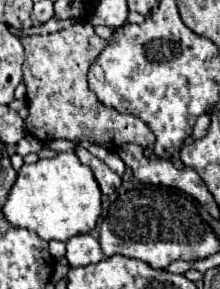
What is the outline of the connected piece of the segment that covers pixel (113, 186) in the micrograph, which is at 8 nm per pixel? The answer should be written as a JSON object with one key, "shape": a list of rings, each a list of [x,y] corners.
{"shape":[[[78,147],[78,149],[76,149],[76,155],[80,157],[82,163],[86,163],[86,165],[92,167],[92,171],[94,171],[94,175],[96,175],[96,179],[98,179],[100,189],[102,189],[104,195],[112,195],[112,193],[122,185],[122,177],[116,175],[104,161],[100,161],[98,157],[94,157],[94,155],[92,155],[90,151],[86,151],[84,147]]]}

